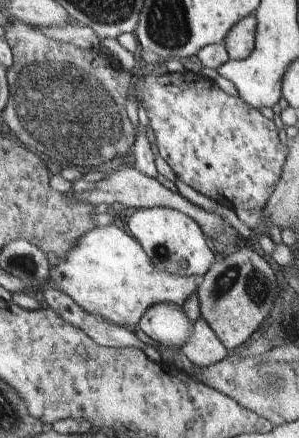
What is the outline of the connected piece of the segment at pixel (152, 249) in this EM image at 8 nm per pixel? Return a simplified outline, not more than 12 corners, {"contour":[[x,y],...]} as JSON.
{"contour":[[174,208],[127,221],[160,272],[204,277],[216,263],[203,227]]}

